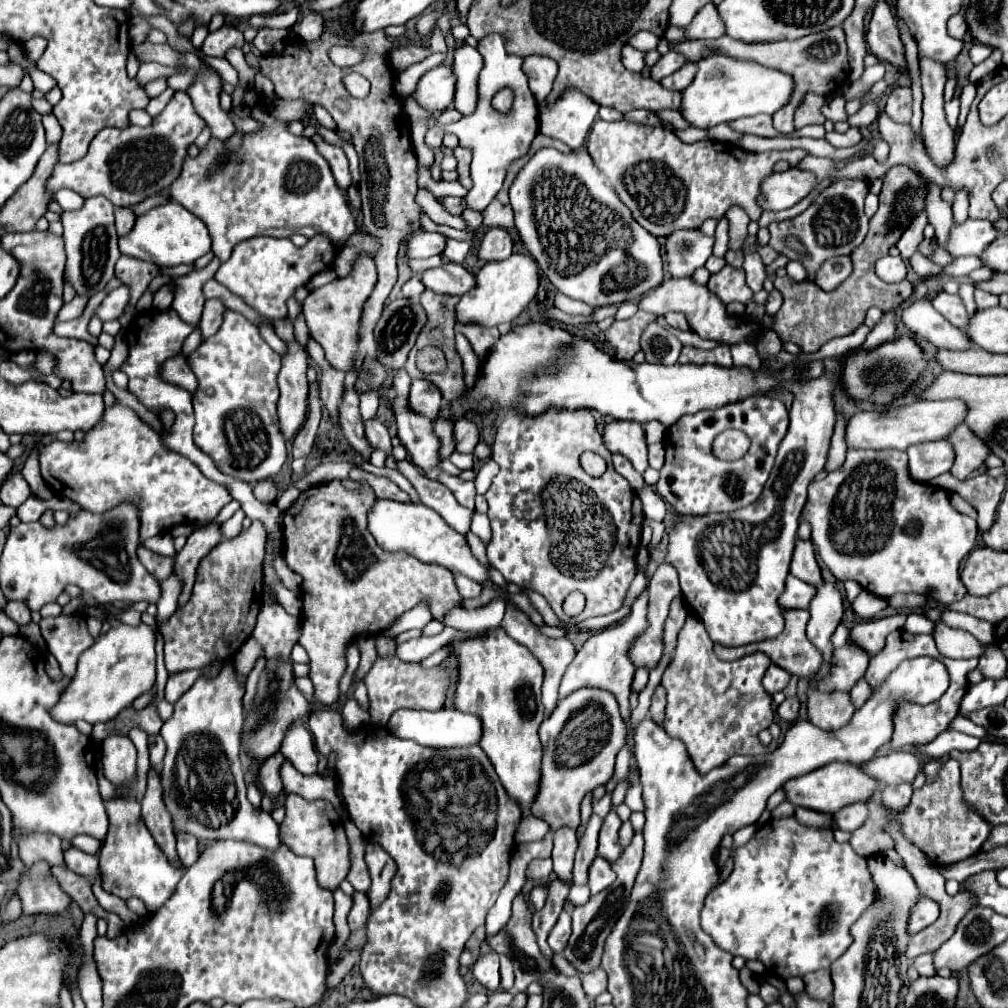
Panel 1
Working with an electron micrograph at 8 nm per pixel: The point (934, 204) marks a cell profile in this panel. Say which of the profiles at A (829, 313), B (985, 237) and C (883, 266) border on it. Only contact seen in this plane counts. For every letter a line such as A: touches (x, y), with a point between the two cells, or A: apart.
A: touches (926, 196)
B: touches (949, 235)
C: apart

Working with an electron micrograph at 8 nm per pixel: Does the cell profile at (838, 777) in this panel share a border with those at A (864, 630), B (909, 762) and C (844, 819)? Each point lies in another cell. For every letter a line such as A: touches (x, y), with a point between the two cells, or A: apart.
A: apart
B: touches (871, 776)
C: touches (847, 805)

